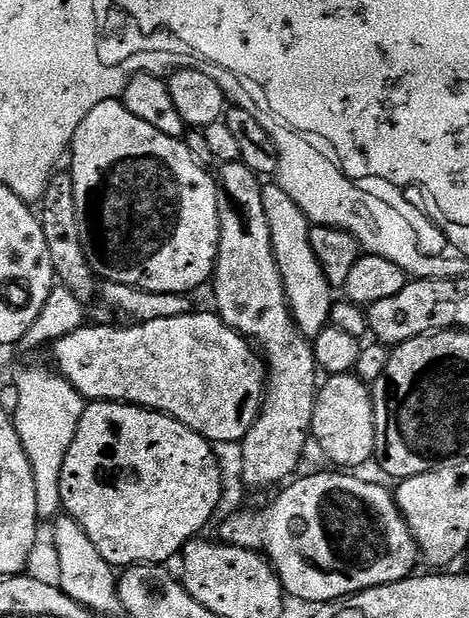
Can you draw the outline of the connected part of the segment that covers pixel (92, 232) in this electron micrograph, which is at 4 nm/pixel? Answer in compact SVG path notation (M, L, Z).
M109 99L100 105L96 105L96 109L92 109L92 113L88 113L88 117L84 117L84 121L80 121L80 129L76 129L74 141L70 145L68 152L68 163L70 159L70 167L68 173L72 177L72 181L76 185L76 209L80 217L80 237L83 241L84 253L90 261L95 274L103 280L109 282L120 282L124 285L137 287L142 291L149 291L152 294L178 294L186 295L193 293L197 287L202 287L211 282L214 266L218 264L218 242L220 241L220 213L218 212L218 200L220 198L220 187L214 179L194 160L194 155L185 147L182 139L173 139L168 137L168 133L160 133L160 129L152 129L152 125L148 125L148 121L140 121L140 117L136 117L127 109L126 104L118 99Z

